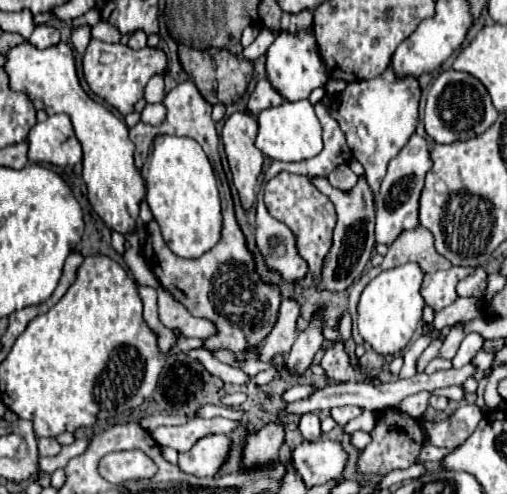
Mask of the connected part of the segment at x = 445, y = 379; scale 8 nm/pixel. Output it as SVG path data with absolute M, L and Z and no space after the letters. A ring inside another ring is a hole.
M468 363L462 369L450 369L450 371L438 371L432 375L426 373L416 373L410 379L398 379L398 381L388 381L388 383L380 383L380 385L372 385L372 383L362 383L362 381L354 381L354 383L336 383L336 385L328 385L322 387L320 391L316 391L310 399L306 401L296 401L288 405L288 411L292 413L316 413L316 411L326 411L332 407L344 407L344 405L356 405L362 409L372 409L372 411L386 411L386 409L396 409L398 403L408 397L414 395L418 391L434 391L438 387L448 387L448 385L462 385L468 377L472 377L474 367Z

